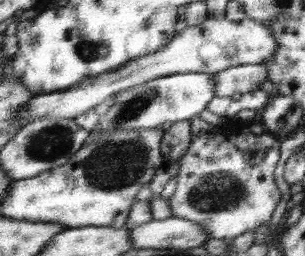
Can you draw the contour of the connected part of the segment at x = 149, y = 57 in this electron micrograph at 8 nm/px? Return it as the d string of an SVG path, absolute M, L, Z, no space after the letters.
M208 17L195 26L186 26L176 33L172 41L159 51L148 53L139 59L127 62L115 71L83 79L81 83L51 94L38 94L31 98L29 109L18 115L24 123L30 124L38 119L74 119L82 113L93 109L124 89L174 73L201 72L217 73L230 67L240 65L261 64L274 54L278 43L272 31L264 22L251 18L231 21L226 17Z

